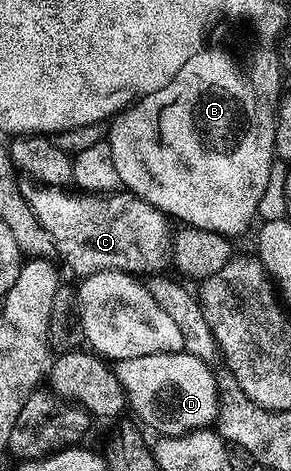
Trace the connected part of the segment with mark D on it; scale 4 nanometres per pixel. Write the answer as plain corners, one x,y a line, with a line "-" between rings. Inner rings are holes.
184,351
139,355
139,359
123,359
116,362
117,378
125,392
132,416
142,426
158,429
166,437
181,437
196,429
210,428
217,420
217,388
215,377
195,355

